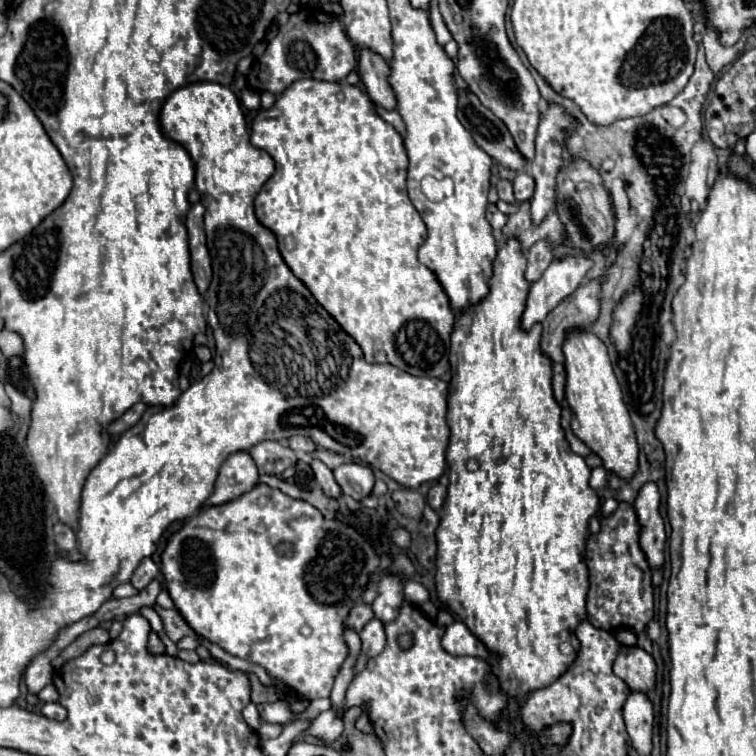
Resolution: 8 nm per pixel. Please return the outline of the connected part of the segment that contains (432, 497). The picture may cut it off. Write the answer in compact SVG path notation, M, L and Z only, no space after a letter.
M440 483L432 485L430 491L428 491L428 505L434 509L434 511L440 511L442 503L444 503L444 497L446 497L446 487L442 487Z

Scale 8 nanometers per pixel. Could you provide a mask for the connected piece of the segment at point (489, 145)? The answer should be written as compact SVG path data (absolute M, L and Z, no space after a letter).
M474 93L458 95L458 119L470 131L478 147L482 147L502 167L512 171L524 171L528 161L522 159L508 127L486 109Z

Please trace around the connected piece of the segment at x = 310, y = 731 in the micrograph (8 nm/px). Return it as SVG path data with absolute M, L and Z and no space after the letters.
M334 709L332 711L324 711L324 713L320 713L310 723L310 727L302 735L318 737L322 743L330 745L330 743L334 743L342 735L342 719L336 717L336 711Z

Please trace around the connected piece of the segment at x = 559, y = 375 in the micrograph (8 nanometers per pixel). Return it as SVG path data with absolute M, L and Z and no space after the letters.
M554 363L554 379L552 379L552 385L554 385L554 397L558 403L564 401L564 389L566 389L566 369L562 363Z

